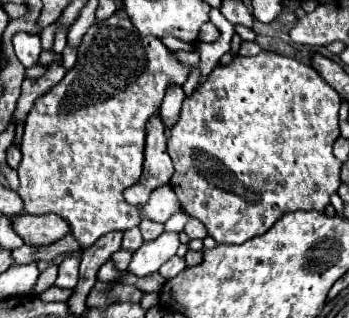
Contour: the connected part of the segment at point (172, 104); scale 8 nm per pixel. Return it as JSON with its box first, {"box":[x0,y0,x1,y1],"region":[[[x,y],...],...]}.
{"box":[159,85,185,127],"region":[[[173,85],[173,87],[167,89],[165,99],[161,103],[161,109],[159,109],[165,127],[171,127],[177,121],[177,115],[179,115],[179,109],[181,109],[183,99],[185,99],[185,93],[183,93],[183,87],[181,85]]]}

